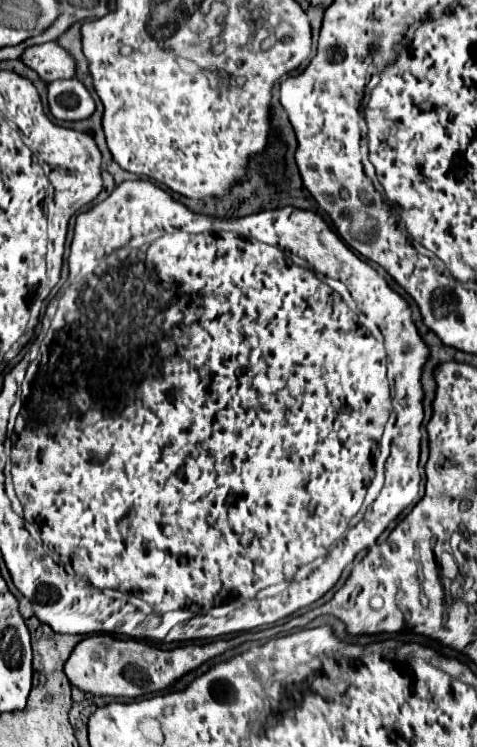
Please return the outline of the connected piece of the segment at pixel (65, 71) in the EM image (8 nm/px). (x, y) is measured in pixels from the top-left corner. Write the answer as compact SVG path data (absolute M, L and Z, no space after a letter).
M55 41L27 47L21 55L21 61L29 69L33 69L45 83L51 83L57 79L69 79L75 75L75 61L71 53L67 53Z

